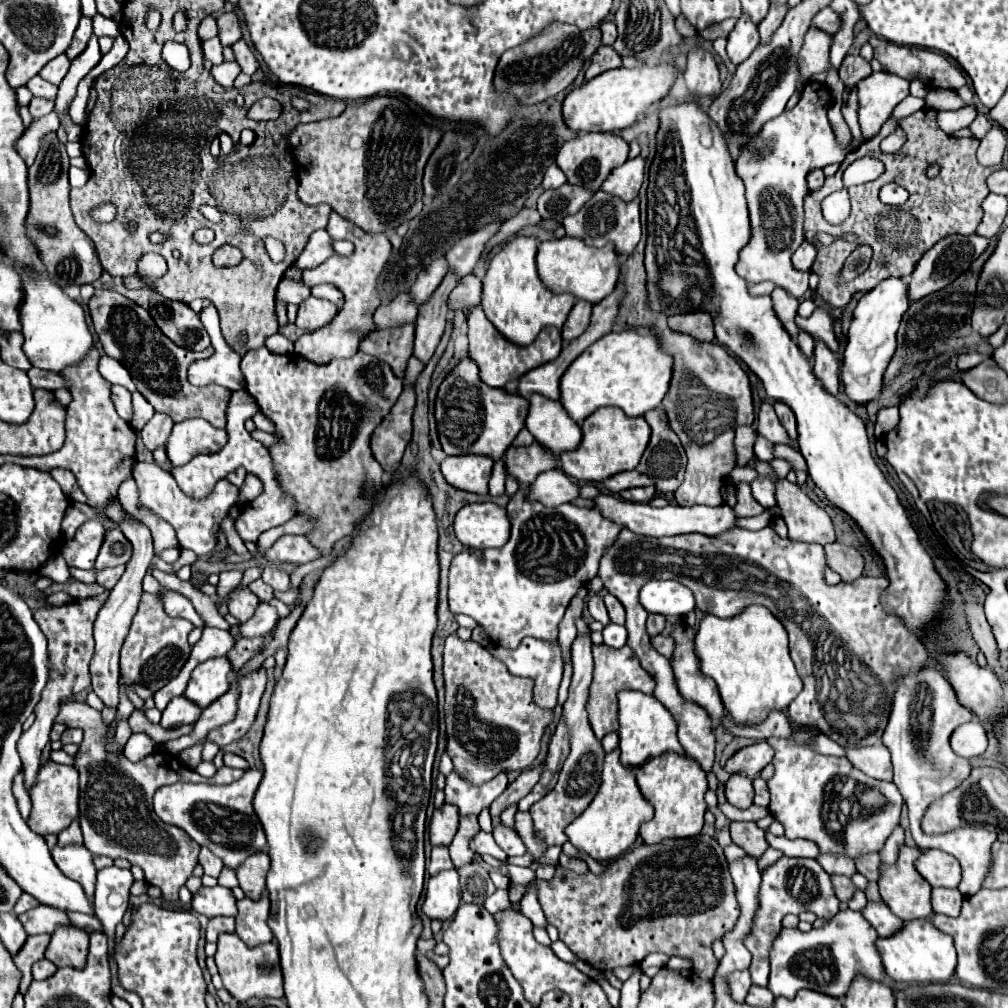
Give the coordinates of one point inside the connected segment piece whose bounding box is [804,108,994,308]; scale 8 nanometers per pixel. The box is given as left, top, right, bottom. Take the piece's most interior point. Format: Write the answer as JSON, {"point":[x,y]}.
{"point":[899,235]}

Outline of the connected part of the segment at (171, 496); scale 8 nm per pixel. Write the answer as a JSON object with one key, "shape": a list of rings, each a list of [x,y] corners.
{"shape":[[[140,462],[134,470],[134,480],[140,490],[140,506],[154,510],[158,516],[162,516],[168,524],[174,526],[180,548],[190,548],[198,556],[210,554],[214,550],[222,518],[228,516],[228,510],[238,502],[238,488],[232,482],[228,482],[226,478],[218,480],[216,488],[212,490],[212,496],[206,496],[204,500],[192,500],[190,496],[184,496],[172,474],[168,474],[156,464]]]}

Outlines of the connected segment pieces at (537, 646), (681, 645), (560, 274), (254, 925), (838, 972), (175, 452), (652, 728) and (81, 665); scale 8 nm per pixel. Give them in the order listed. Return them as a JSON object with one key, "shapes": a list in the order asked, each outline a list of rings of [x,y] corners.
{"shapes":[[[[524,638],[520,642],[520,646],[514,648],[514,650],[506,650],[506,648],[491,645],[489,651],[498,660],[502,660],[512,674],[534,678],[534,682],[536,682],[534,702],[540,708],[554,708],[558,704],[558,688],[560,688],[560,680],[562,680],[562,650],[560,650],[558,640],[548,642],[548,640]]],[[[684,622],[674,624],[672,638],[676,640],[672,668],[674,668],[676,684],[680,688],[680,696],[684,696],[684,700],[688,702],[704,704],[704,710],[708,712],[708,716],[712,716],[712,722],[720,724],[720,716],[724,716],[724,706],[714,680],[704,676],[698,668],[692,628]]],[[[570,236],[560,240],[540,242],[536,254],[536,266],[540,280],[554,294],[566,292],[572,294],[576,300],[588,300],[590,304],[596,304],[604,300],[608,294],[612,294],[620,276],[618,254],[612,244],[606,244],[604,248],[590,248],[582,240],[574,240]]],[[[268,892],[262,894],[260,900],[244,898],[238,902],[238,916],[236,916],[236,934],[248,944],[258,946],[264,942],[272,942],[274,934],[268,926],[270,918],[270,900]]],[[[840,910],[830,922],[810,932],[800,932],[798,928],[782,928],[776,936],[770,952],[770,984],[768,990],[774,996],[794,998],[798,990],[808,988],[834,998],[844,998],[854,976],[862,974],[870,980],[882,982],[884,967],[874,942],[878,934],[864,920],[862,912]]],[[[184,420],[174,424],[170,440],[166,442],[166,454],[172,466],[182,466],[188,464],[196,454],[218,452],[226,440],[226,430],[218,430],[206,420]]],[[[622,690],[618,694],[618,736],[620,736],[620,762],[624,766],[638,768],[646,764],[648,760],[662,756],[666,752],[676,752],[676,754],[686,754],[682,744],[678,742],[676,736],[676,720],[672,714],[660,704],[654,696],[648,696],[644,692],[636,690]]],[[[84,598],[84,600],[70,600],[64,606],[44,606],[44,608],[38,608],[34,612],[34,620],[38,622],[44,636],[48,638],[50,676],[48,676],[48,684],[44,686],[44,692],[40,694],[40,702],[36,704],[36,710],[34,710],[36,720],[30,726],[30,730],[26,730],[22,734],[22,738],[18,742],[18,752],[22,758],[24,776],[26,776],[26,780],[24,780],[26,790],[32,788],[36,782],[36,774],[40,768],[40,752],[50,742],[48,734],[52,730],[52,724],[54,724],[54,718],[56,718],[60,704],[64,700],[68,700],[70,696],[74,696],[76,692],[90,688],[88,666],[92,660],[92,652],[94,652],[92,628],[94,628],[96,612],[100,612],[102,606],[104,606],[104,602],[98,598]]]]}

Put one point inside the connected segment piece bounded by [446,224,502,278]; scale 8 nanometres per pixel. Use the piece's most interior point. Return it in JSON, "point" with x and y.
{"point":[463,256]}

